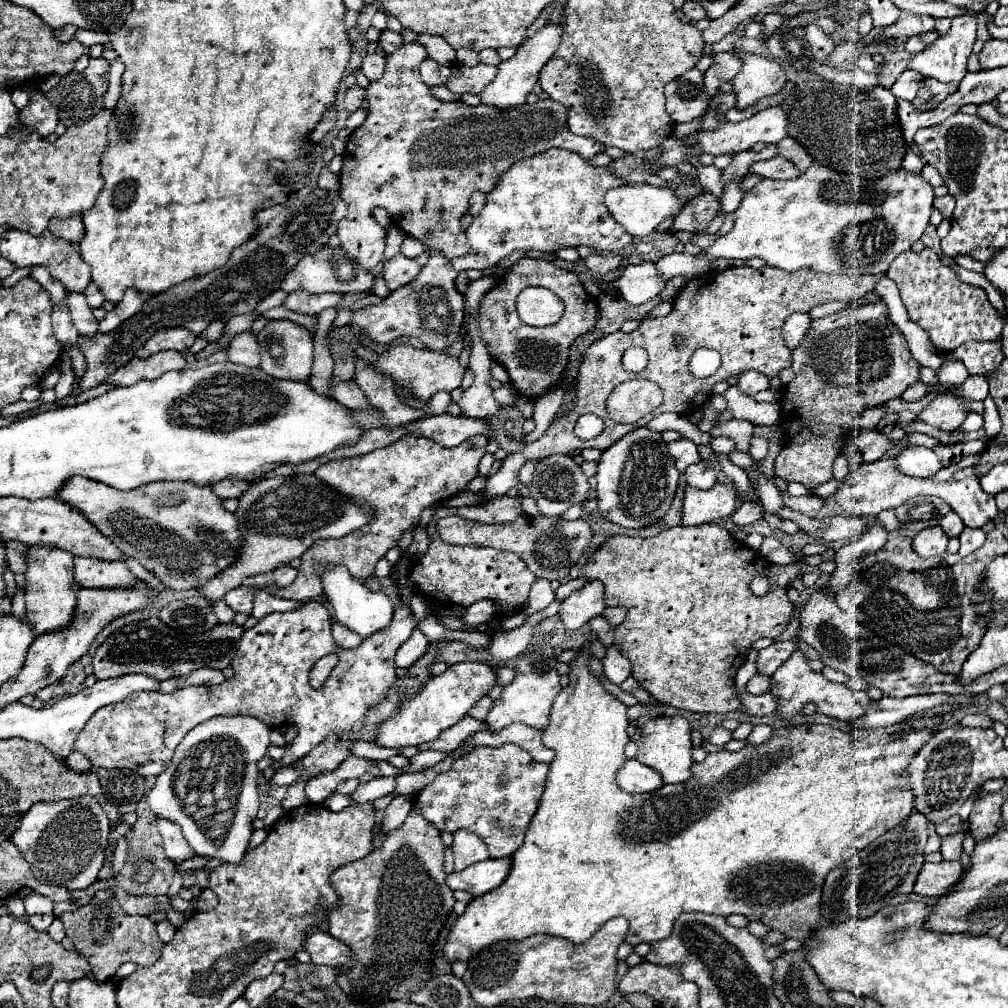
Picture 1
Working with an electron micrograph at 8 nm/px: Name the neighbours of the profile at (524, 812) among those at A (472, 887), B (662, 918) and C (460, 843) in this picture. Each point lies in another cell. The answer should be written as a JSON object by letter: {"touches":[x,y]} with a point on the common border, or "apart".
{"A":{"touches":[500,857]},"B":{"touches":[535,811]},"C":{"touches":[477,836]}}

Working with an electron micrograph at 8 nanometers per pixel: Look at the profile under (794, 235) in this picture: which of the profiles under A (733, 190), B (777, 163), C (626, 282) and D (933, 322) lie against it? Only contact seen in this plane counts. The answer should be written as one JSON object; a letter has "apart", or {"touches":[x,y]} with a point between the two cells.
{"A":{"touches":[740,202]},"B":{"touches":[782,179]},"C":{"touches":[660,272]},"D":{"touches":[895,259]}}

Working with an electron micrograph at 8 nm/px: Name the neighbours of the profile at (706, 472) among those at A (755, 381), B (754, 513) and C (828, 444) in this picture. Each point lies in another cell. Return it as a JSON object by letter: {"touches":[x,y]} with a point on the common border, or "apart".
{"A":"apart","B":"apart","C":"apart"}

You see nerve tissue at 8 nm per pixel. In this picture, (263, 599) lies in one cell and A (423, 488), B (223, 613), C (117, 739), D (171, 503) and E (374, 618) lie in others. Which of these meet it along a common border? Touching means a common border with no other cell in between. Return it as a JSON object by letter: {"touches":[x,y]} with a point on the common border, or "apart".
{"A":{"touches":[280,596]},"B":"apart","C":{"touches":[281,611]},"D":"apart","E":"apart"}

